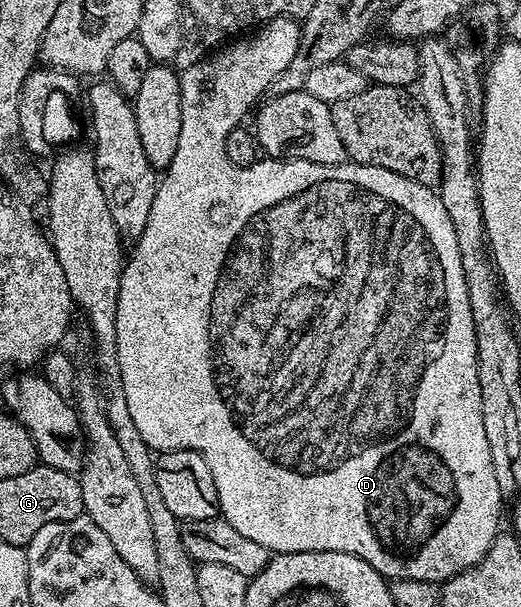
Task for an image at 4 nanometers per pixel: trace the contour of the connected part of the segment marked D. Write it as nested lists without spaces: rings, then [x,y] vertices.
[[[279,16],[277,20],[267,20],[250,35],[235,39],[221,50],[215,50],[203,56],[192,66],[181,69],[178,77],[182,93],[180,94],[180,142],[176,142],[176,158],[172,158],[172,162],[164,170],[164,175],[156,190],[156,198],[152,202],[152,214],[148,214],[148,226],[144,226],[144,234],[140,234],[133,245],[134,253],[131,256],[129,253],[128,259],[123,263],[120,278],[120,302],[116,306],[116,346],[128,411],[132,414],[132,422],[136,422],[136,430],[140,430],[140,438],[144,438],[144,442],[151,450],[164,453],[175,452],[178,448],[191,448],[193,452],[200,453],[204,462],[208,462],[208,470],[212,470],[212,478],[216,482],[221,519],[236,526],[236,530],[240,530],[244,538],[252,538],[252,542],[260,542],[260,546],[264,546],[272,554],[347,552],[364,558],[364,562],[368,562],[368,566],[372,566],[380,575],[385,576],[387,581],[423,580],[437,585],[439,582],[459,576],[461,572],[469,572],[486,557],[492,542],[500,535],[498,523],[502,520],[502,503],[504,503],[502,491],[496,483],[496,470],[492,470],[492,454],[488,450],[488,434],[484,430],[484,410],[480,398],[480,378],[476,358],[476,330],[470,309],[466,271],[462,268],[460,250],[456,246],[456,230],[452,230],[448,210],[444,210],[444,202],[438,197],[435,189],[425,188],[423,184],[404,178],[392,170],[353,162],[313,164],[297,158],[262,158],[247,168],[237,168],[233,165],[225,154],[225,139],[228,138],[233,128],[245,121],[246,108],[252,107],[253,109],[267,95],[269,84],[281,74],[287,61],[295,57],[301,40],[299,21],[291,20],[288,16]]]

